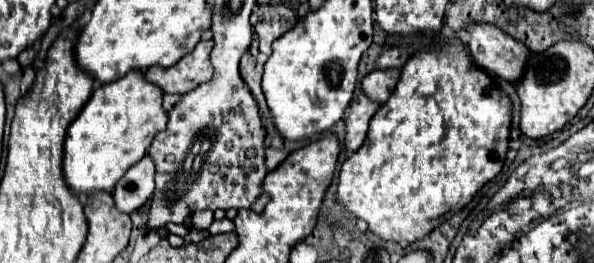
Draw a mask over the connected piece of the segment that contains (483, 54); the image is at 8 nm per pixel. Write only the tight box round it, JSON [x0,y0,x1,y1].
[468,23,528,81]

